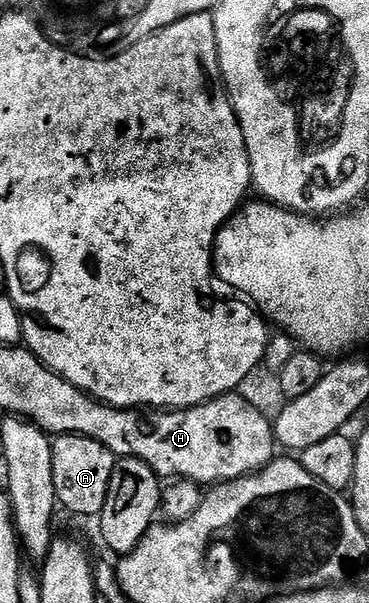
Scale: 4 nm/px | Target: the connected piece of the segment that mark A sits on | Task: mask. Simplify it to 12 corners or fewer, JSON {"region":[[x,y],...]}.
{"region":[[81,434],[52,438],[54,492],[95,519],[116,455]]}

